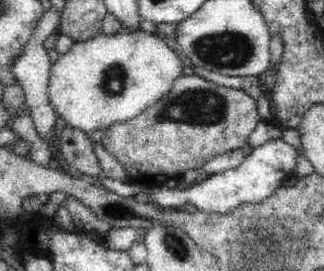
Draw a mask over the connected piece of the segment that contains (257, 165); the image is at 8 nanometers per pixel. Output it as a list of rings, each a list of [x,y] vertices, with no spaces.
[[[279,137],[257,146],[257,148],[253,149],[251,155],[247,156],[236,169],[203,178],[190,188],[187,188],[187,190],[171,189],[165,187],[165,185],[160,188],[158,185],[148,184],[147,186],[139,185],[137,192],[149,194],[153,204],[160,209],[172,210],[189,204],[193,205],[199,212],[227,216],[227,214],[231,214],[233,210],[237,210],[241,206],[261,204],[260,202],[273,196],[279,188],[283,188],[283,181],[295,175],[297,159],[297,149]]]

